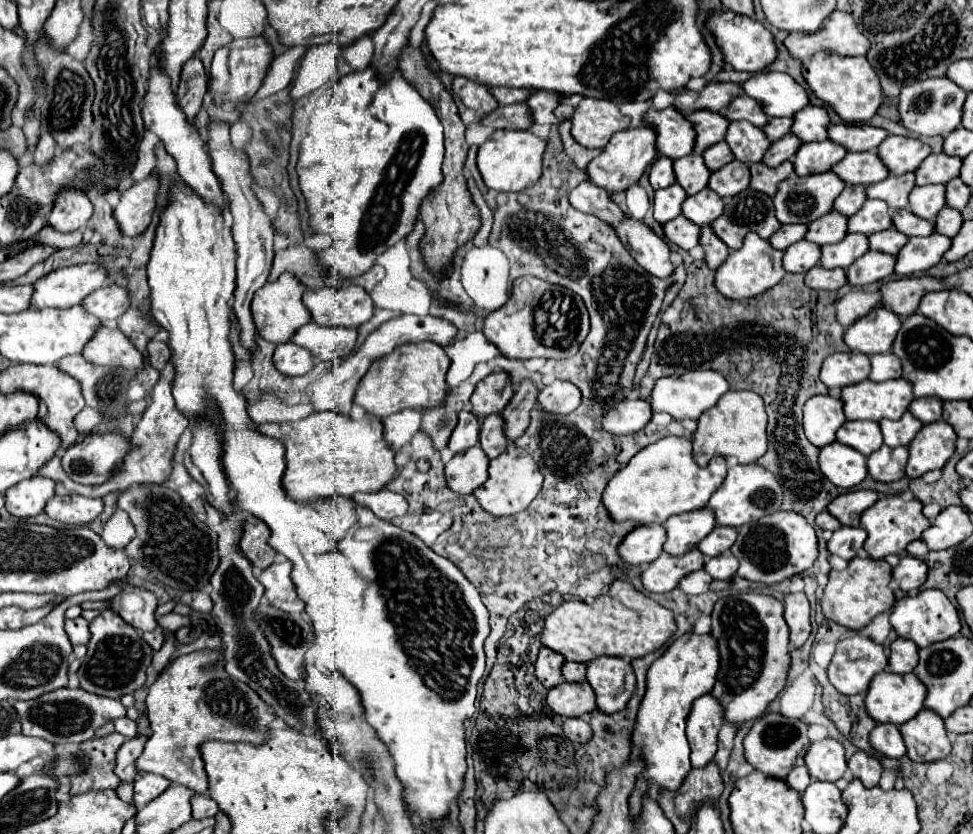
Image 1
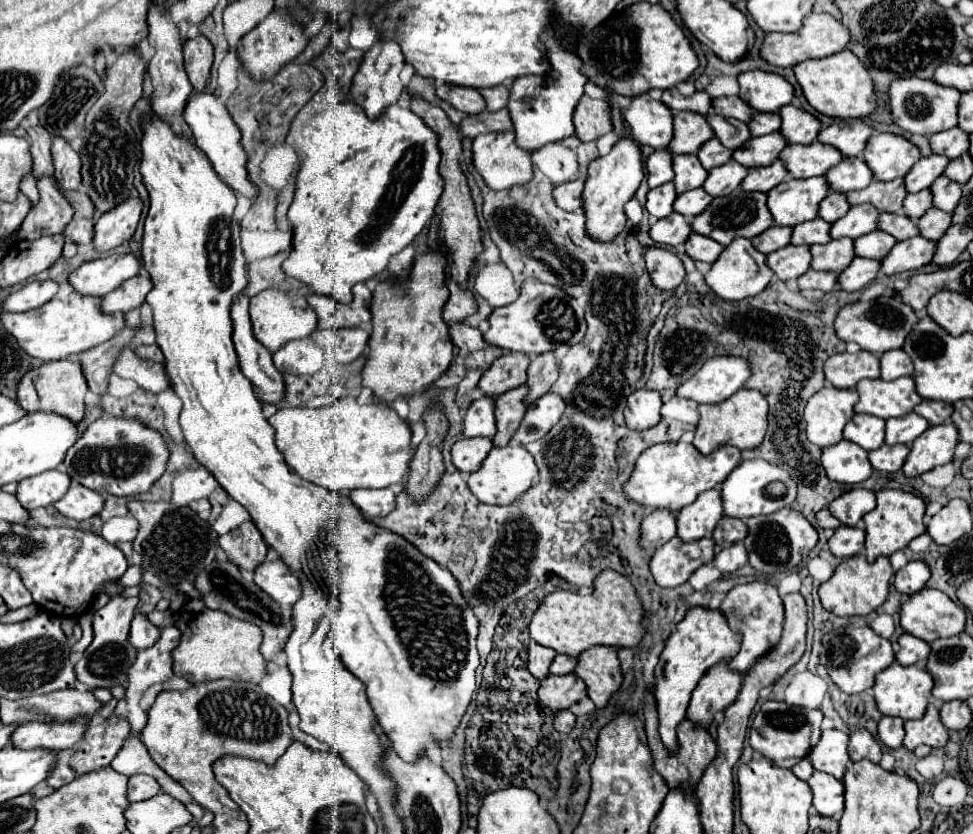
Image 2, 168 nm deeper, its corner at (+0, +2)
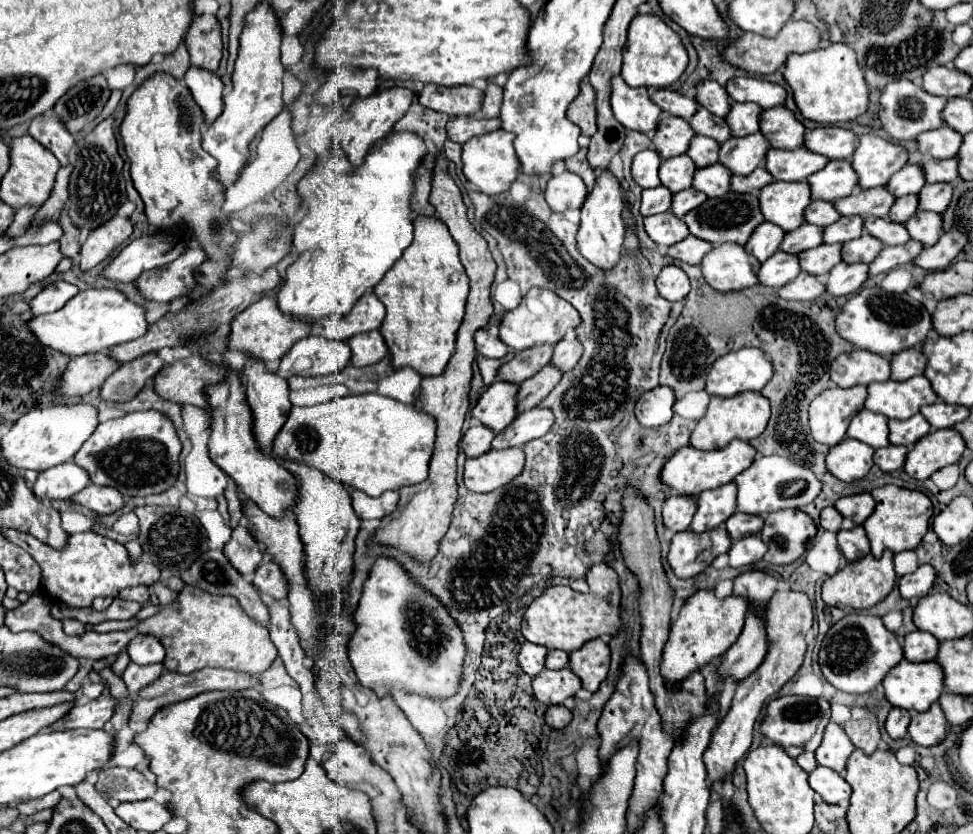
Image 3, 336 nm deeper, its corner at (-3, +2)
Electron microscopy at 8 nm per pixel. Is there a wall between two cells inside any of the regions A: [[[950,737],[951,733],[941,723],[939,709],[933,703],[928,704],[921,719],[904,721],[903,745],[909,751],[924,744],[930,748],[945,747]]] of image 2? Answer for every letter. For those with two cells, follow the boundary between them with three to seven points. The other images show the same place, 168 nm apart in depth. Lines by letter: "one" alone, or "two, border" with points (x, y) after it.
A: one

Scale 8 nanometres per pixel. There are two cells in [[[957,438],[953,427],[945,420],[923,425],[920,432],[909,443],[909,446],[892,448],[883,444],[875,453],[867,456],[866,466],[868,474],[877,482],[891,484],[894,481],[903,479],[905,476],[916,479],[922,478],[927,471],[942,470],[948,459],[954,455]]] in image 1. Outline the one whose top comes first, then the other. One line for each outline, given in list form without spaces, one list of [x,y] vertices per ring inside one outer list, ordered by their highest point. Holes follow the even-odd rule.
[[[945,420],[923,425],[908,446],[905,473],[908,478],[922,478],[931,470],[942,470],[954,455],[957,435]]]
[[[884,445],[875,453],[867,456],[868,474],[875,481],[891,484],[906,476],[905,468],[908,461],[908,446],[896,448]]]

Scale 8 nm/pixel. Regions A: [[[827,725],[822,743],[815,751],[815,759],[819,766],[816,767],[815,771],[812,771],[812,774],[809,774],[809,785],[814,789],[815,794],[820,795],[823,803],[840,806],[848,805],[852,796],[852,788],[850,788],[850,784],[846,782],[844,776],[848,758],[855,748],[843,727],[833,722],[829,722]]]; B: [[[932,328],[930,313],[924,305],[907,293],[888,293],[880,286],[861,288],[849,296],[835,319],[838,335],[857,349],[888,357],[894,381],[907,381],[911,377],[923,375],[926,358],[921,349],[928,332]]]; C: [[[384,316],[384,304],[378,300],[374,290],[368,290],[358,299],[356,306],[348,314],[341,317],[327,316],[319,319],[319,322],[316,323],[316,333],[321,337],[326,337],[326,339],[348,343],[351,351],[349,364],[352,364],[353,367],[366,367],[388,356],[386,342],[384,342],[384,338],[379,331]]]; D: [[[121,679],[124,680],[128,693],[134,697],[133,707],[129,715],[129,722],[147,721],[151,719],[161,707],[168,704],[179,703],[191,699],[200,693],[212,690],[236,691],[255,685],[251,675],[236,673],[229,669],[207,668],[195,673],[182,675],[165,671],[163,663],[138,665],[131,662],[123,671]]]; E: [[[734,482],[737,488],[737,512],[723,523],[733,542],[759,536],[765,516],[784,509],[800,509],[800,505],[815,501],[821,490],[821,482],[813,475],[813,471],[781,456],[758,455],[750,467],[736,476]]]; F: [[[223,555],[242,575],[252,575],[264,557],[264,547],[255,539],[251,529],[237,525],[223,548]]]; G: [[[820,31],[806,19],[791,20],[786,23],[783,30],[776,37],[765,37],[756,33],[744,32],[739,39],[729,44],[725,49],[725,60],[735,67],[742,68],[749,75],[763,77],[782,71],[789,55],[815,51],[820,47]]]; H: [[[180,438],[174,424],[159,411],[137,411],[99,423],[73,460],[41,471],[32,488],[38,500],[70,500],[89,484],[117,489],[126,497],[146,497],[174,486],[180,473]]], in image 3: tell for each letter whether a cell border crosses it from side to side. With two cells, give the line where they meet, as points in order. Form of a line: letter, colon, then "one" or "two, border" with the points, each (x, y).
A: two, border (819, 766), (832, 768), (843, 777)
B: two, border (920, 346), (915, 345), (910, 348), (904, 348), (888, 357)
C: two, border (378, 329), (375, 328), (362, 333), (356, 333), (345, 342)
D: two, border (165, 671), (149, 684), (133, 696)
E: two, border (737, 512), (755, 514), (763, 519)
F: one
G: one
H: two, border (72, 461), (86, 473), (90, 483)

